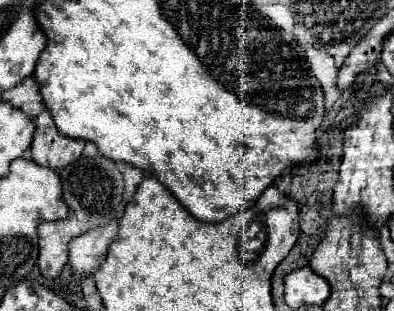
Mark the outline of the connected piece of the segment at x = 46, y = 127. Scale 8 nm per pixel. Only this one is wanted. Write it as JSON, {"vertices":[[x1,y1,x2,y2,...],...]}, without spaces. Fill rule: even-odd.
{"vertices":[[42,112,36,118,36,132,30,146,32,160,36,164,52,170,62,170,74,160,78,160,82,150,84,150,84,142,62,136,56,130,56,124,48,112]]}

